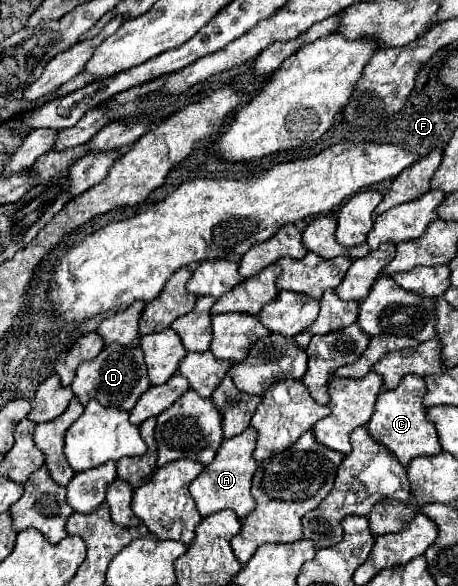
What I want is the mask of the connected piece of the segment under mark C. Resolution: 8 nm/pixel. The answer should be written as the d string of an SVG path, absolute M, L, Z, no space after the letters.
M405 376L397 388L385 390L377 396L373 418L367 424L371 438L375 438L381 446L385 444L385 448L389 448L389 452L393 452L403 466L407 466L415 456L435 456L441 452L437 430L425 416L425 392L427 390L421 376Z

